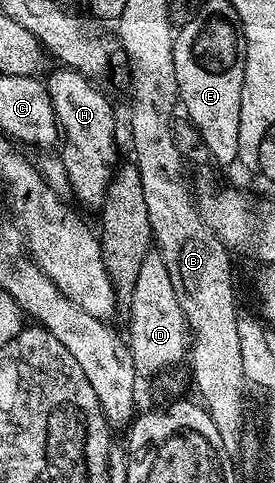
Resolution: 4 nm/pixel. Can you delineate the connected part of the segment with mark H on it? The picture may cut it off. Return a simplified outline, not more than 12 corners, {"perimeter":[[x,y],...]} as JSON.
{"perimeter":[[67,67],[47,74],[71,192],[103,206],[118,168],[116,117]]}

